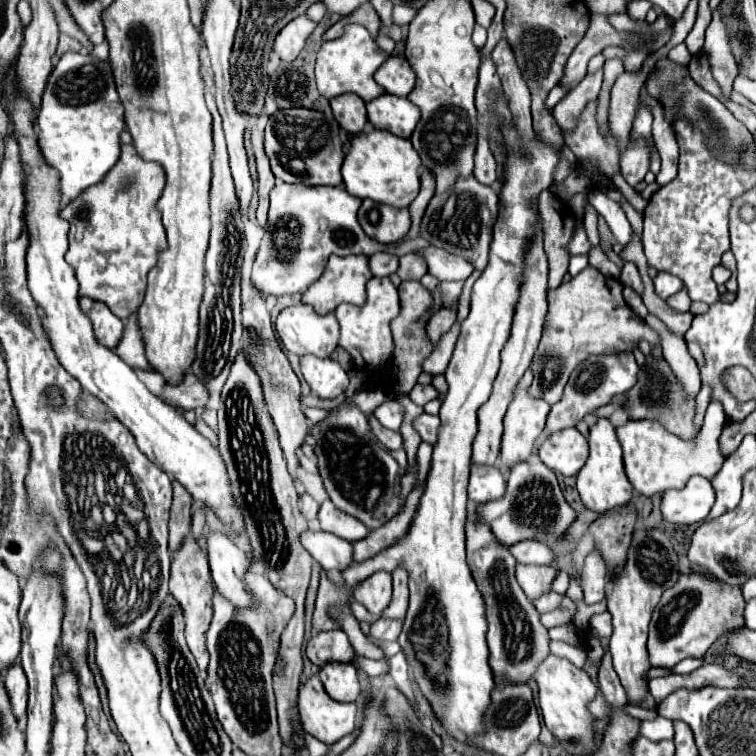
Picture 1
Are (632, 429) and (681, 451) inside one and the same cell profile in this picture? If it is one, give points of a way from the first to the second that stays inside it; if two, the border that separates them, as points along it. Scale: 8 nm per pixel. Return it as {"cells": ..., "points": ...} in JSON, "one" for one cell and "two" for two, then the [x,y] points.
{"cells":"one","points":[[656,438]]}

